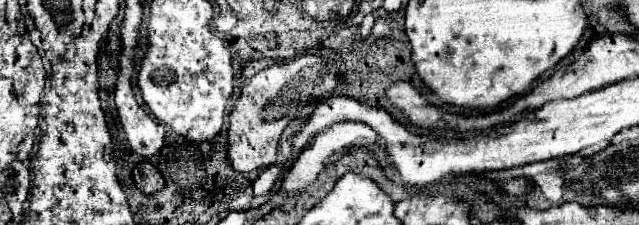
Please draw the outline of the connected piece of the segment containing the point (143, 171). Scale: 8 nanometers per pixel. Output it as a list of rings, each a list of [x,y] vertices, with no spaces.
[[[150,162],[138,164],[132,172],[132,178],[134,178],[136,188],[142,190],[144,194],[152,194],[164,186],[164,178],[160,176],[160,172]]]

